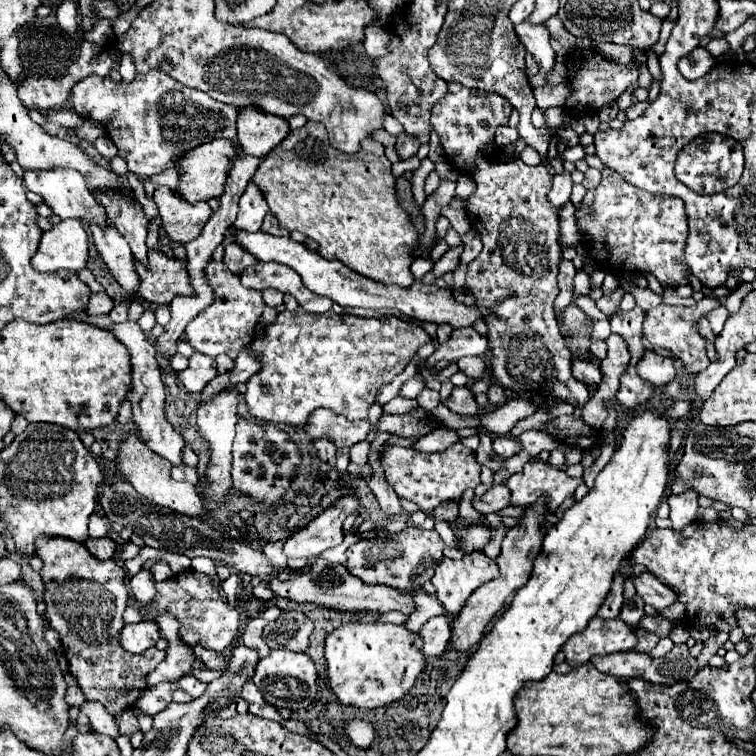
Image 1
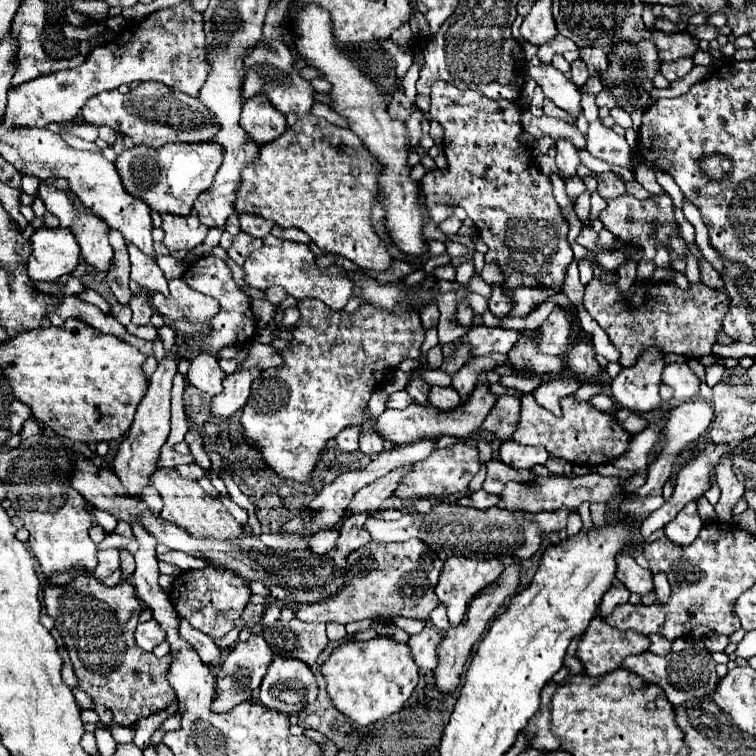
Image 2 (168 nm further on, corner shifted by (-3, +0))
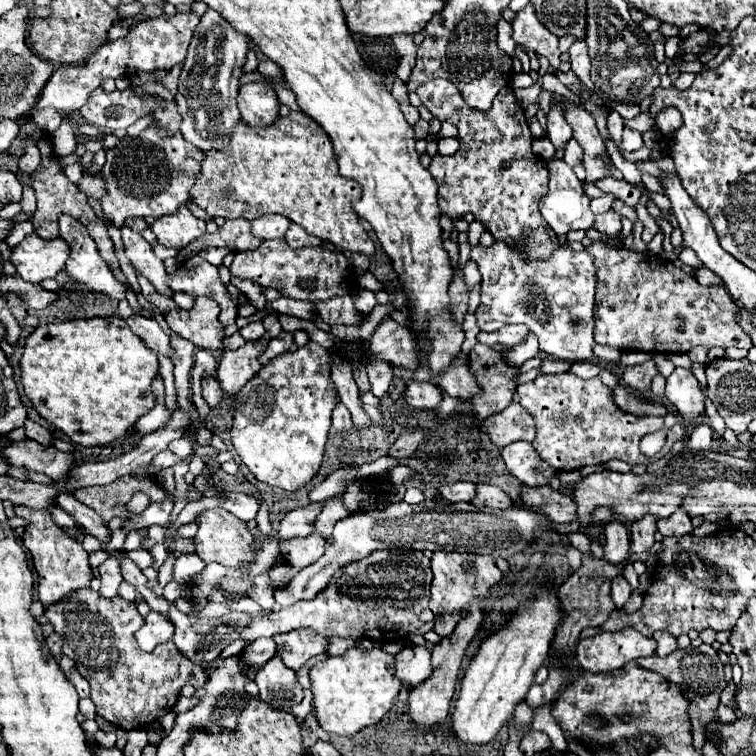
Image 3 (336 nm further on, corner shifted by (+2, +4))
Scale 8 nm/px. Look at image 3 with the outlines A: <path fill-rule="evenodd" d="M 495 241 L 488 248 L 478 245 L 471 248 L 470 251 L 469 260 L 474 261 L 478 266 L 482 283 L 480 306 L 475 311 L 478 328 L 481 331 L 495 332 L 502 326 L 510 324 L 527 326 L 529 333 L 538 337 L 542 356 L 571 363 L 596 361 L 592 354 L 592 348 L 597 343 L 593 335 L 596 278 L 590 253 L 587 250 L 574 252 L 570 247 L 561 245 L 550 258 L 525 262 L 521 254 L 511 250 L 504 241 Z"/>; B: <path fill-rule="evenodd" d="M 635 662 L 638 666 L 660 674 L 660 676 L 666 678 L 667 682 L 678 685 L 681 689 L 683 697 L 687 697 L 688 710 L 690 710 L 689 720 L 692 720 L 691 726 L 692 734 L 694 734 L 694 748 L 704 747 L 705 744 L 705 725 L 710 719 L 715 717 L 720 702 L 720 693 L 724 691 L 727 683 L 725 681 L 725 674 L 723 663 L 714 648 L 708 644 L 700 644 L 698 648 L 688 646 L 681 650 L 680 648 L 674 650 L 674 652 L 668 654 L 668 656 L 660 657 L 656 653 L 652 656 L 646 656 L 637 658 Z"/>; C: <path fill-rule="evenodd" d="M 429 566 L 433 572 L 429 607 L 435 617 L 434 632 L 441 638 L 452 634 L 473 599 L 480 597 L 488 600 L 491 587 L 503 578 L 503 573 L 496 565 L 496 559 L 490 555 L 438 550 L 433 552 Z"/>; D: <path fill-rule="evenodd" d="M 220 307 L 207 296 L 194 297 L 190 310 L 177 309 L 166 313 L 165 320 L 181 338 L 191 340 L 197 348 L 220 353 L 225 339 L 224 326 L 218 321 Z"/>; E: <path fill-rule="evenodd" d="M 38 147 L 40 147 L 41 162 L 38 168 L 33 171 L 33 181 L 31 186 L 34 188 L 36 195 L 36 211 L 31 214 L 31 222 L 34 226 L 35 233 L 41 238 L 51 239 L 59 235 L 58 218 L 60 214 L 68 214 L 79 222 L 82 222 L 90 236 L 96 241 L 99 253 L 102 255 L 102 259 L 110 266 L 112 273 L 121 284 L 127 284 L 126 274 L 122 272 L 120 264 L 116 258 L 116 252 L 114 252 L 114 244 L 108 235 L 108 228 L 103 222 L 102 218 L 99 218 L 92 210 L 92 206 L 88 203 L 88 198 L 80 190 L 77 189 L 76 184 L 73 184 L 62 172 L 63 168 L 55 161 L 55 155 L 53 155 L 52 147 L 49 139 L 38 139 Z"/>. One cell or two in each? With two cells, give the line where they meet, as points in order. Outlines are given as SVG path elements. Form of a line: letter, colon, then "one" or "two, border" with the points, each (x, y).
A: one
B: one
C: one
D: one
E: one

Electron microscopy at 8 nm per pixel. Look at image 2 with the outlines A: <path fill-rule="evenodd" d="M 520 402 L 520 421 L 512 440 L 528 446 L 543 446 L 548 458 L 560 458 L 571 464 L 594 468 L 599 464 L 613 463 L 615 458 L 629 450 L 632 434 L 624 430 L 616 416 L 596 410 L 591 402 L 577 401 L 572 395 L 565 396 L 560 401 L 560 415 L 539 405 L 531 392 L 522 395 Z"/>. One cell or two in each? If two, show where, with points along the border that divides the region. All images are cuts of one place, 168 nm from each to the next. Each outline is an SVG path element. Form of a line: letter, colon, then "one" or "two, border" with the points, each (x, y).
A: one

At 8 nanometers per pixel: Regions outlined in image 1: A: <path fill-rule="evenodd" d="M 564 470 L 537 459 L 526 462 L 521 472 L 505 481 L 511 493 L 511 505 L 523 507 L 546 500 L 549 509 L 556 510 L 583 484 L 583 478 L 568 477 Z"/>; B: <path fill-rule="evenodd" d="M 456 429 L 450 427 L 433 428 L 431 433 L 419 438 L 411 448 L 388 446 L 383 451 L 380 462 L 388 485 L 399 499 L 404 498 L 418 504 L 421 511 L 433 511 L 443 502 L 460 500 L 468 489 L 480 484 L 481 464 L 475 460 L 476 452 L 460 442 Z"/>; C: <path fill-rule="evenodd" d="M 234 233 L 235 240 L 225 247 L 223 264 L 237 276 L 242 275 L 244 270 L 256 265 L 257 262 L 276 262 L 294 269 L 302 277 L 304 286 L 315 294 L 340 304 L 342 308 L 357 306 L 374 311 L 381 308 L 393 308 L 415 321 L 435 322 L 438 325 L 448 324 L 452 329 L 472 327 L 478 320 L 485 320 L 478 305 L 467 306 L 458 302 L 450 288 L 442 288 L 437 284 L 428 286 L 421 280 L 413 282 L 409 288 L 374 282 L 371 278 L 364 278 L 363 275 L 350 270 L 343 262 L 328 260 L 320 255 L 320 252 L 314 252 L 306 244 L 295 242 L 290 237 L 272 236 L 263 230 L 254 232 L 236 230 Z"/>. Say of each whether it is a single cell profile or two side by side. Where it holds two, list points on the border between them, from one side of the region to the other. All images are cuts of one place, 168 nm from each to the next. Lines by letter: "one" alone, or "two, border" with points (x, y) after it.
A: one
B: two, border (459, 442), (446, 449), (434, 452), (421, 452), (410, 448)
C: two, border (234, 241), (247, 251), (259, 261)

